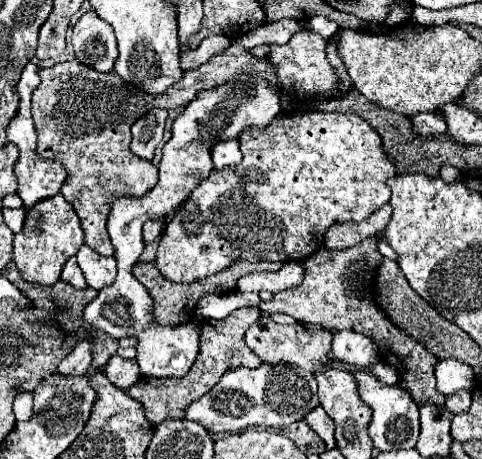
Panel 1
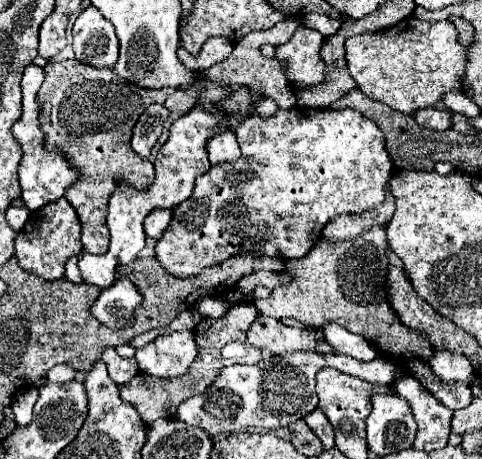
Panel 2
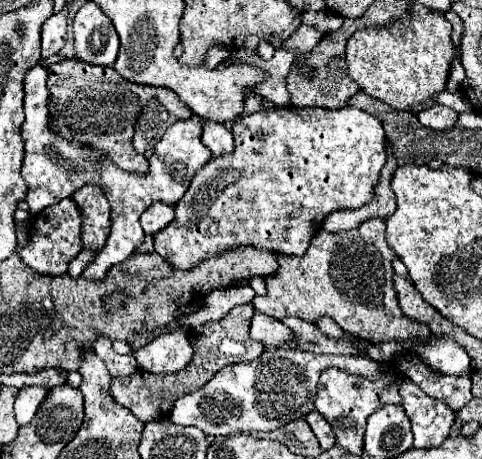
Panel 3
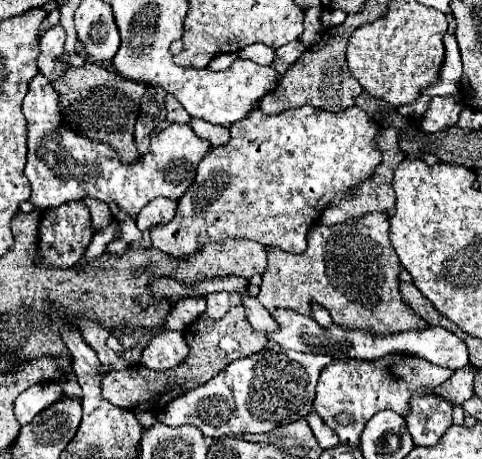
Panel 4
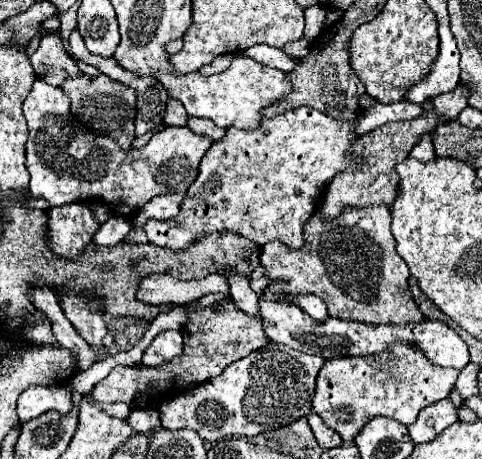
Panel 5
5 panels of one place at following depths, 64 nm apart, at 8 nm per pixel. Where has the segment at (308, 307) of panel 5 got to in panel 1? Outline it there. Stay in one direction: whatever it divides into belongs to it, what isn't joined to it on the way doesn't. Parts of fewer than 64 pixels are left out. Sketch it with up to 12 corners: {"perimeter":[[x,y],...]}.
{"perimeter":[[332,332],[332,354],[354,366],[378,362],[368,336]]}

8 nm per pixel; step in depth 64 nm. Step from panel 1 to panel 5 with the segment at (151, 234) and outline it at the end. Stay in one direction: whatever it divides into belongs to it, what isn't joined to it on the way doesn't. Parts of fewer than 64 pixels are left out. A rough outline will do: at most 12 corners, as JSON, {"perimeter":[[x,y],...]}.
{"perimeter":[[186,194],[154,196],[134,216],[146,220],[170,220],[180,212]]}

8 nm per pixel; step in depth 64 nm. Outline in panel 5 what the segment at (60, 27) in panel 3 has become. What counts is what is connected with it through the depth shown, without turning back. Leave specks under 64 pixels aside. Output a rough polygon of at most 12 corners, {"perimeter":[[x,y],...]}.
{"perimeter":[[56,34],[30,56],[36,76],[50,86],[82,76]]}

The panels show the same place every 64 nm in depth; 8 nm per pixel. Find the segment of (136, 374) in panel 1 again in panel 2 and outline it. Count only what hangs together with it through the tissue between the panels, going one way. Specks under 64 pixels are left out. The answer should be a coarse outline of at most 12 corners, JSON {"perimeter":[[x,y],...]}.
{"perimeter":[[114,348],[102,350],[102,360],[116,384],[138,374],[136,358],[120,358]]}

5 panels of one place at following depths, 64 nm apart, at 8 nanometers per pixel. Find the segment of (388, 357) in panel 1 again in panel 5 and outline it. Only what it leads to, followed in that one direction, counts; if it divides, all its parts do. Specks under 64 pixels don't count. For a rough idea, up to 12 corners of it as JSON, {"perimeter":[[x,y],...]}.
{"perimeter":[[390,206],[316,210],[304,248],[262,246],[266,300],[312,292],[334,318],[424,320]]}

